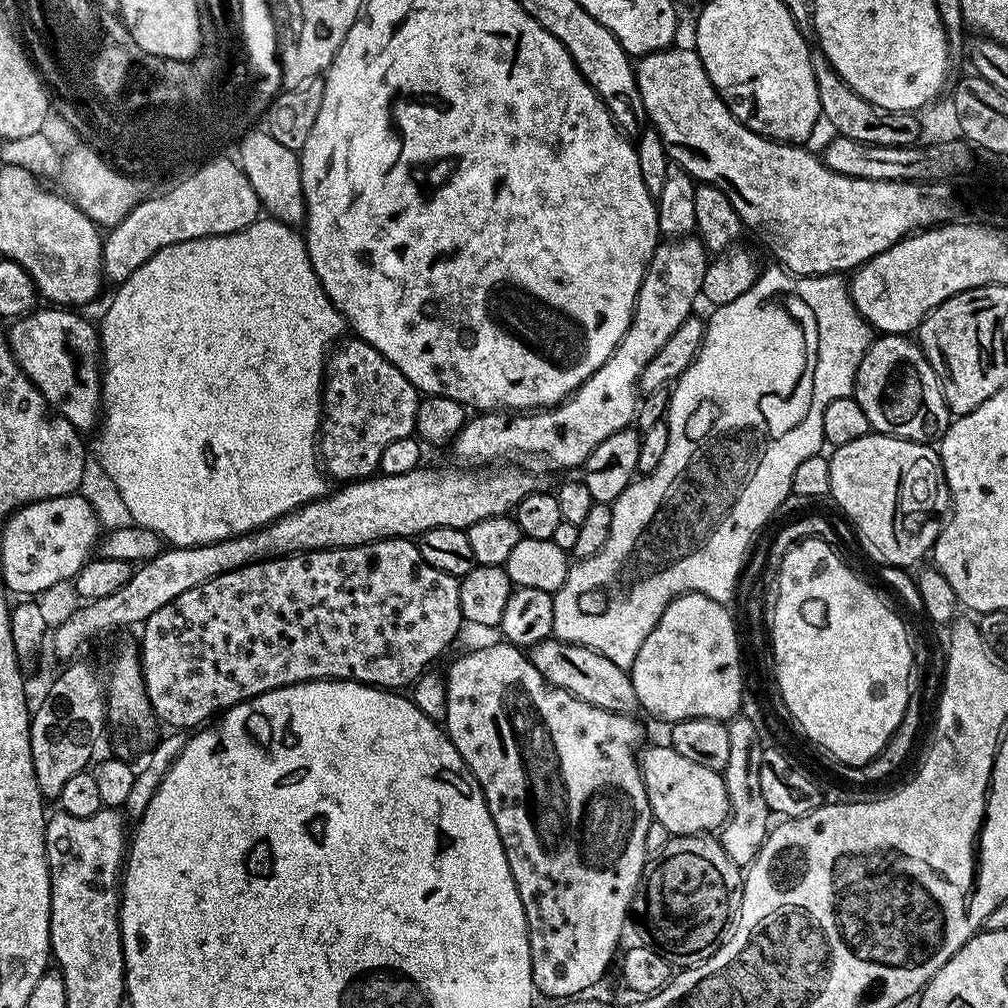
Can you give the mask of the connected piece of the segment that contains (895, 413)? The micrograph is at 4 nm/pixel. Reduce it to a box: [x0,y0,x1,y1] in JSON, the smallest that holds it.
[854,334,950,442]

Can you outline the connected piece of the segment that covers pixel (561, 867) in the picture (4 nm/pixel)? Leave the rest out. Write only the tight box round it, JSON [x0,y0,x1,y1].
[442,643,654,998]

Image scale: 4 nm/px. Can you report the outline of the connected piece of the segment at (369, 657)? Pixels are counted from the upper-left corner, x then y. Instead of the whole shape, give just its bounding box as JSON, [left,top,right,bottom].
[138,538,464,730]

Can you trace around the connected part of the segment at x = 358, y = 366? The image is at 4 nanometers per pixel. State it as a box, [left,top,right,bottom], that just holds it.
[318,339,422,482]

